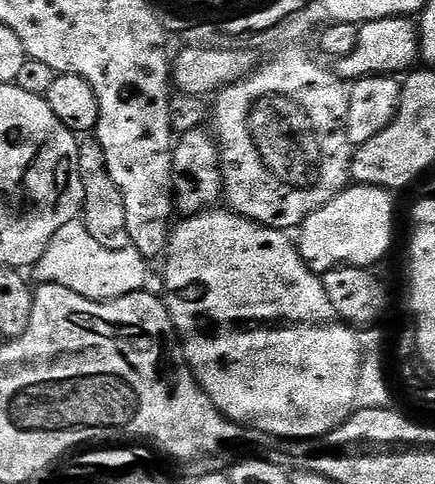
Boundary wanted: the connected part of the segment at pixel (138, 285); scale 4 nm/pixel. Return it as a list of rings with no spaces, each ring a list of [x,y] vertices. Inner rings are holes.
[[[75,219],[54,233],[54,241],[46,245],[46,253],[42,253],[36,262],[34,274],[37,284],[58,285],[62,289],[70,289],[70,293],[76,293],[78,297],[105,303],[108,299],[121,299],[135,291],[145,290],[148,267],[149,264],[131,245],[124,251],[102,249],[102,245],[98,245],[98,241],[86,233],[84,222]]]

